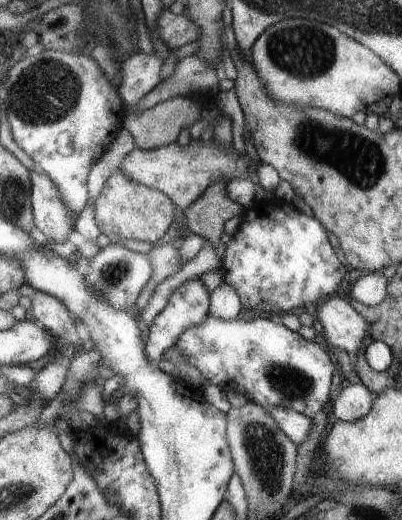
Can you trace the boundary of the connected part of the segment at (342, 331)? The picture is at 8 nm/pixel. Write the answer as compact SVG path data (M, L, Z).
M329 296L320 301L313 311L322 325L320 339L346 351L350 358L355 358L362 339L366 336L366 322L358 315L351 302L337 296Z

